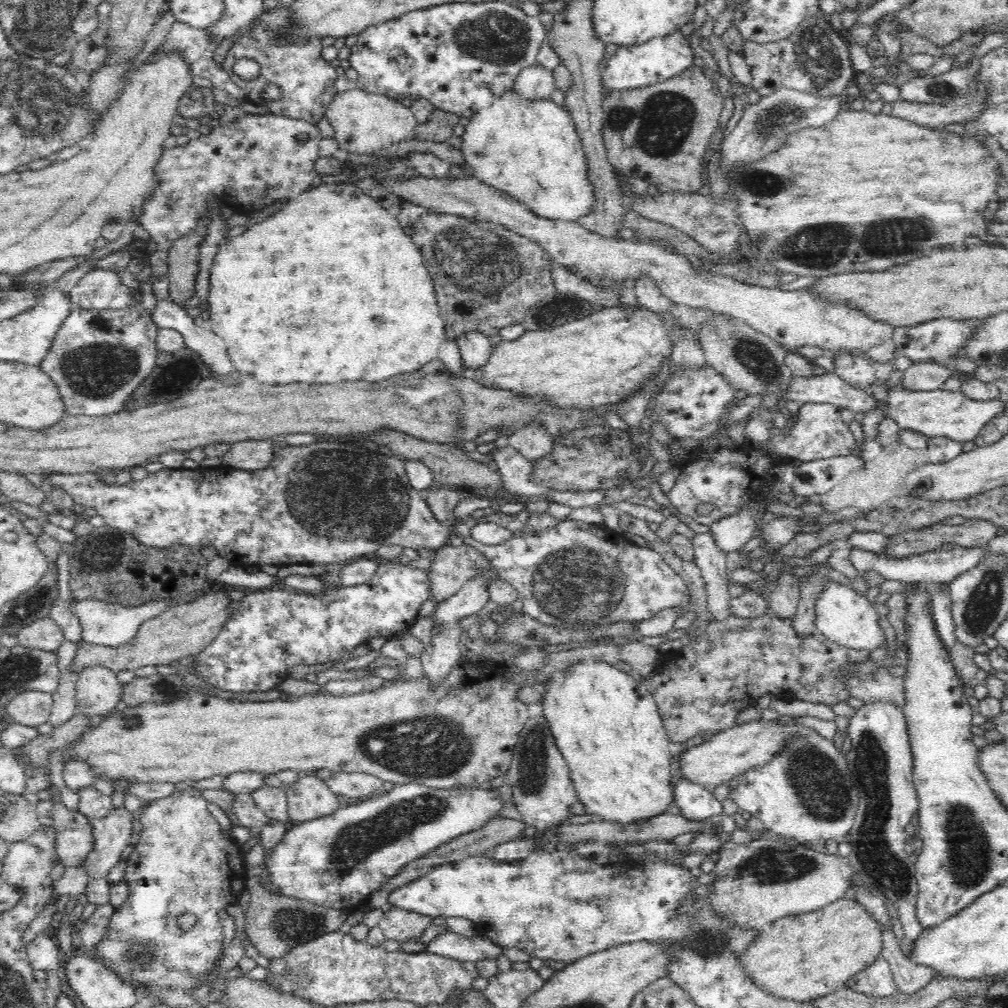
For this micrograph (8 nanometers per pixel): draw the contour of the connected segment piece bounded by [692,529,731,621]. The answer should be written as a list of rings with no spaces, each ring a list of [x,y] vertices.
[[[712,529],[696,534],[692,542],[695,550],[694,563],[701,570],[706,581],[707,604],[710,615],[714,621],[728,618],[731,600],[725,579],[726,572],[730,568],[728,551],[720,547]]]

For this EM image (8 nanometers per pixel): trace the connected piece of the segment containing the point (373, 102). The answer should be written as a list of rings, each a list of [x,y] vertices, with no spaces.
[[[360,88],[336,94],[334,102],[326,110],[328,120],[335,129],[339,147],[350,153],[372,154],[412,137],[419,126],[414,111],[402,104],[402,100],[374,94]]]

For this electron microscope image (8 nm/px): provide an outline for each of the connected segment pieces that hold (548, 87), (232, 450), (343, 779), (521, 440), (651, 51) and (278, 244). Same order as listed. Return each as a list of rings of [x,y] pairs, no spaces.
[[[535,64],[522,70],[513,84],[513,92],[526,104],[548,102],[554,89],[555,82],[551,71]]]
[[[248,440],[230,445],[221,464],[238,470],[260,470],[270,465],[275,453],[268,440]]]
[[[344,772],[333,773],[326,783],[332,787],[337,795],[348,798],[362,798],[364,800],[380,796],[384,790],[383,780],[370,774],[348,774]]]
[[[524,428],[509,439],[509,444],[532,464],[548,458],[553,452],[553,444],[541,428]]]
[[[676,31],[672,34],[667,34],[666,36],[653,38],[640,46],[619,47],[615,55],[608,60],[608,66],[601,72],[602,82],[606,90],[660,84],[660,82],[674,78],[674,76],[694,68],[694,64],[696,64],[696,56],[697,55],[694,53],[694,49],[692,49],[692,46],[690,45],[690,40],[684,36],[684,32]]]
[[[325,180],[319,187],[304,191],[290,206],[278,214],[256,224],[246,234],[232,238],[214,256],[210,274],[210,319],[208,326],[222,338],[223,346],[228,348],[228,356],[234,364],[233,369],[254,377],[259,383],[274,385],[298,384],[298,382],[318,382],[332,384],[340,380],[368,380],[384,382],[402,374],[416,374],[430,362],[440,359],[440,350],[449,340],[444,319],[440,314],[436,287],[426,269],[424,257],[413,243],[409,231],[402,227],[393,212],[382,208],[377,200],[370,198],[354,183],[346,180]]]

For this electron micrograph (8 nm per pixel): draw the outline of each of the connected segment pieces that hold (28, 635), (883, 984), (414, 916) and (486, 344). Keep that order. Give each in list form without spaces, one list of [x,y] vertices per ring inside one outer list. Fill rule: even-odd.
[[[52,618],[43,619],[22,628],[17,636],[19,644],[25,648],[54,654],[65,642],[62,630]]]
[[[884,957],[878,958],[873,966],[854,976],[848,982],[847,988],[880,1000],[888,1000],[899,992],[891,966]]]
[[[393,906],[384,913],[379,925],[386,938],[403,942],[422,936],[424,929],[432,923],[432,918],[410,909]]]
[[[472,332],[457,342],[461,367],[467,374],[473,374],[490,362],[493,346],[485,336]]]

